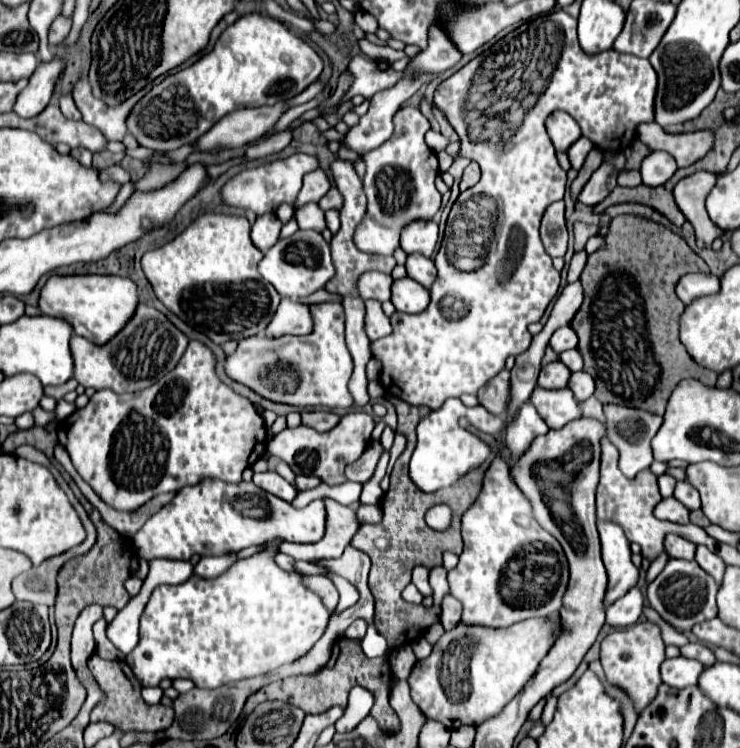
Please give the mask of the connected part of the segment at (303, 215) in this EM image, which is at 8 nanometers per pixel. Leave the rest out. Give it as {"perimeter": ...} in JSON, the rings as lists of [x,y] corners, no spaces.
{"perimeter":[[[307,204],[297,210],[297,222],[301,230],[317,230],[325,228],[325,214],[317,204]]]}

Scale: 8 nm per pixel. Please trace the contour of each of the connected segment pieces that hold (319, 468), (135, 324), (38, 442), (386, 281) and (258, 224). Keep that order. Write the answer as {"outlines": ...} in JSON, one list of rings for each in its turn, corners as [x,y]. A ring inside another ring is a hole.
{"outlines":[[[[351,412],[341,418],[341,422],[329,430],[329,432],[313,432],[307,426],[299,428],[285,428],[277,436],[273,436],[267,444],[267,450],[271,456],[287,462],[295,474],[305,474],[305,476],[317,476],[321,482],[333,486],[333,484],[343,484],[347,482],[345,478],[345,468],[359,460],[359,456],[365,452],[371,432],[373,432],[375,420],[365,414],[365,412]]],[[[139,304],[133,320],[105,346],[97,346],[81,336],[71,338],[71,352],[75,362],[75,380],[93,390],[109,388],[117,394],[125,392],[141,392],[153,386],[159,378],[175,368],[179,358],[187,348],[187,336],[179,332],[159,310],[147,304]]],[[[33,426],[33,428],[29,428],[29,430],[19,430],[19,432],[11,434],[11,436],[3,442],[3,450],[5,450],[5,452],[11,452],[11,448],[19,448],[19,446],[23,446],[23,444],[31,444],[31,446],[43,450],[43,452],[47,454],[47,458],[49,458],[53,464],[57,464],[55,458],[53,458],[53,448],[55,448],[55,444],[57,444],[57,434],[55,434],[55,432],[47,432],[47,430],[41,428],[41,426]]],[[[365,272],[359,278],[359,292],[363,300],[375,298],[379,302],[387,302],[391,298],[391,284],[393,278],[383,272]]],[[[263,214],[255,220],[253,228],[251,228],[251,240],[259,250],[267,250],[273,244],[277,244],[279,236],[281,236],[281,220],[275,214]]]]}

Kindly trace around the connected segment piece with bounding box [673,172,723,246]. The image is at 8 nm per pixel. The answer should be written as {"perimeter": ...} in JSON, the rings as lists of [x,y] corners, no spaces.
{"perimeter":[[[695,172],[679,180],[677,186],[673,188],[675,204],[679,206],[687,222],[691,222],[695,236],[703,240],[707,246],[711,246],[713,240],[723,234],[723,230],[719,230],[705,212],[705,198],[715,186],[715,180],[717,176],[711,172]]]}

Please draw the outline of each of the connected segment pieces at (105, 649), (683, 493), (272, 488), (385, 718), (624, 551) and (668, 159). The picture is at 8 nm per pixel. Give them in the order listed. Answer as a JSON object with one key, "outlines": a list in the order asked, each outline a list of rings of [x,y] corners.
{"outlines":[[[[101,618],[97,620],[97,624],[93,626],[93,634],[95,634],[95,652],[103,658],[123,658],[123,654],[113,646],[113,642],[107,638],[107,632],[105,632],[105,626],[107,626],[107,620]]],[[[677,482],[675,486],[675,498],[687,506],[689,510],[699,510],[701,508],[701,500],[699,500],[699,492],[689,484],[689,482]]],[[[271,470],[265,474],[253,474],[253,484],[257,484],[259,488],[263,488],[269,494],[281,496],[287,502],[293,502],[297,496],[297,490],[285,478],[279,476],[277,472],[271,472]]],[[[339,638],[333,646],[331,662],[327,662],[327,666],[321,672],[317,672],[313,676],[297,676],[297,678],[279,680],[279,682],[273,682],[269,686],[261,688],[259,692],[255,692],[253,696],[247,698],[243,712],[245,714],[253,712],[253,708],[265,700],[281,700],[287,704],[295,704],[297,708],[305,710],[307,714],[321,714],[321,712],[329,710],[331,706],[343,706],[345,708],[349,690],[353,686],[363,686],[375,694],[375,706],[371,710],[371,716],[375,716],[375,720],[379,722],[379,726],[385,732],[397,732],[399,730],[399,718],[393,712],[393,708],[389,706],[389,684],[391,684],[391,680],[393,680],[393,674],[391,674],[387,658],[369,660],[367,656],[363,656],[361,648],[353,648],[353,640]]],[[[597,520],[597,528],[603,548],[603,564],[609,574],[609,588],[605,594],[605,604],[609,606],[637,584],[639,570],[631,562],[629,540],[625,532],[621,532],[621,526],[607,520]]],[[[655,150],[643,160],[639,172],[641,172],[643,184],[661,186],[675,174],[675,170],[677,170],[677,164],[675,164],[673,156],[669,152]]]]}

